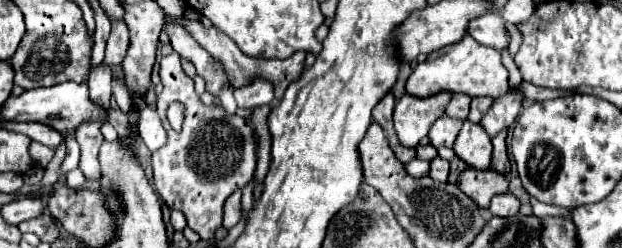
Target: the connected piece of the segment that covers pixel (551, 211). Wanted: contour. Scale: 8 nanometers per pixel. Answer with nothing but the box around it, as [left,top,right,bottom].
[530,197,571,219]

